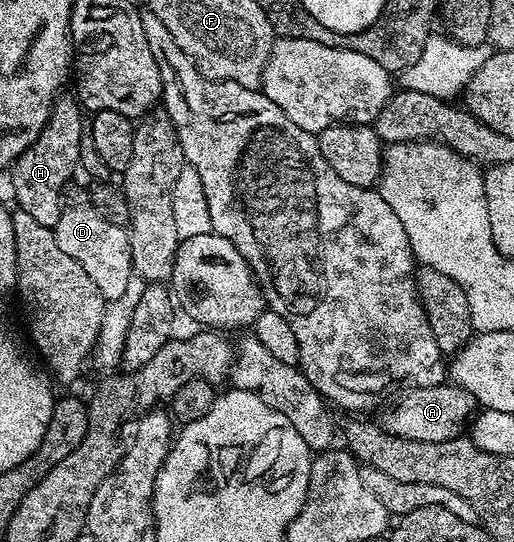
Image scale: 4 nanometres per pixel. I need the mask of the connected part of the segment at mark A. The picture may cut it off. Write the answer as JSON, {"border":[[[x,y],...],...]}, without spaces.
{"border":[[[453,384],[408,390],[398,400],[399,402],[380,418],[382,429],[406,440],[421,442],[447,442],[461,431],[458,429],[461,428],[462,421],[464,426],[476,410],[476,400],[471,394]]]}

